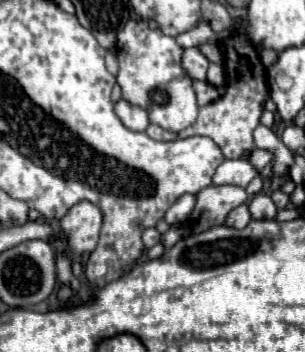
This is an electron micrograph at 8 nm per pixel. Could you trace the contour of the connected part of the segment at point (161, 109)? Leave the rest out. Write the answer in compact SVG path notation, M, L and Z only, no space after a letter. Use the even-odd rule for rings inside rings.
M144 19L128 21L126 27L118 33L118 85L122 87L122 97L128 103L146 109L150 123L156 123L162 129L174 133L180 133L198 117L192 79L180 65L182 53L184 49L176 43L174 37L164 35L160 29L150 29Z

